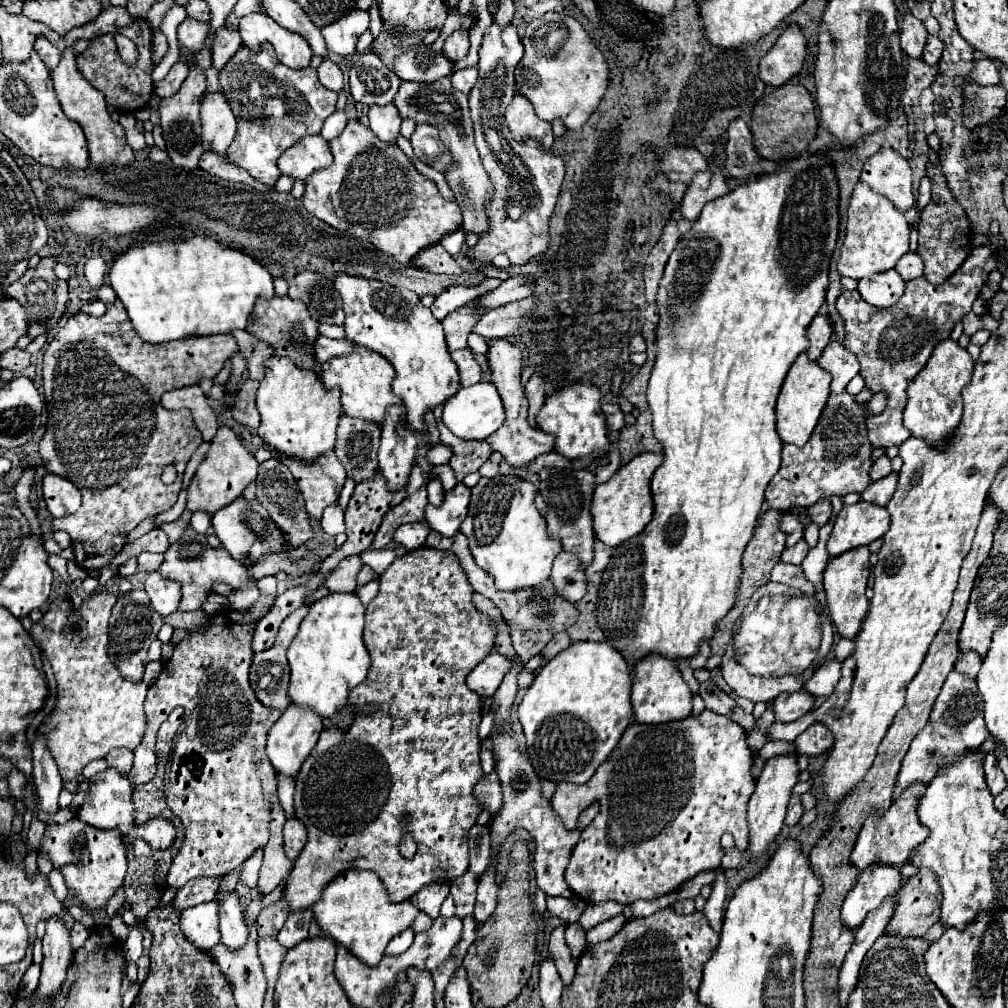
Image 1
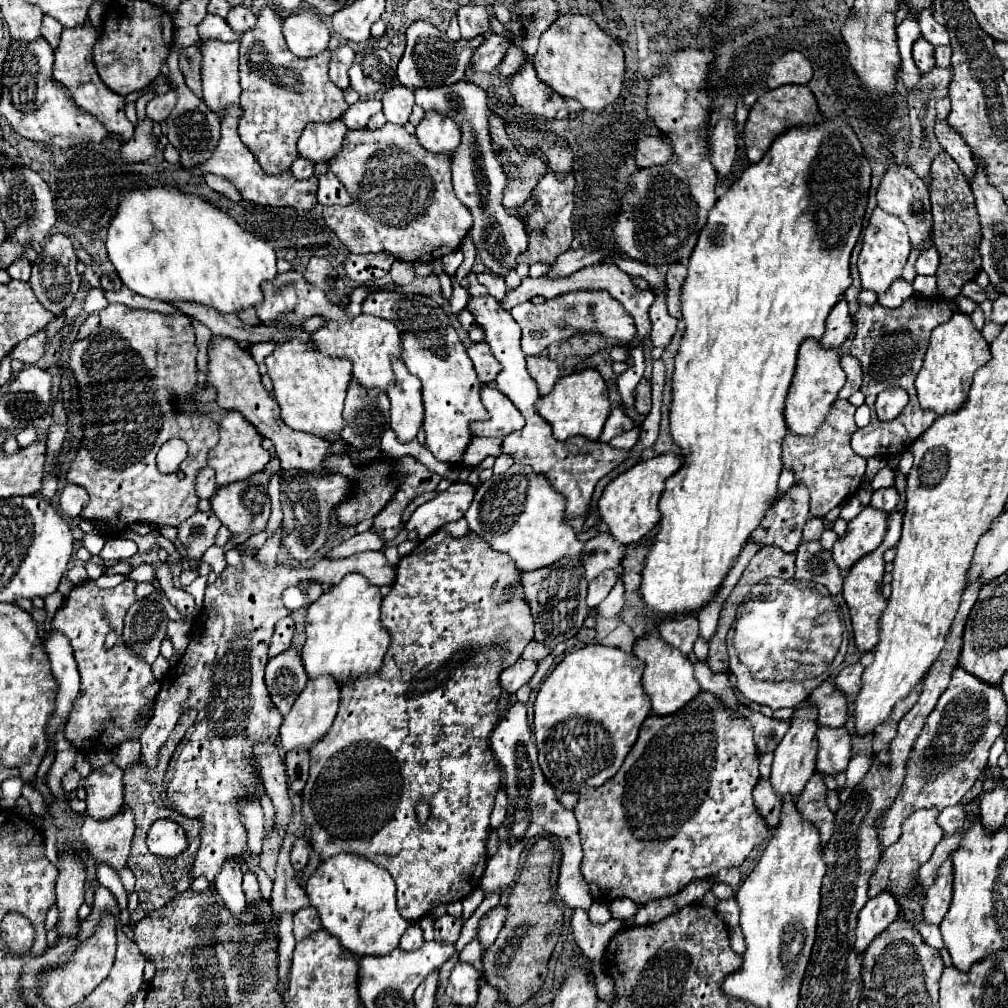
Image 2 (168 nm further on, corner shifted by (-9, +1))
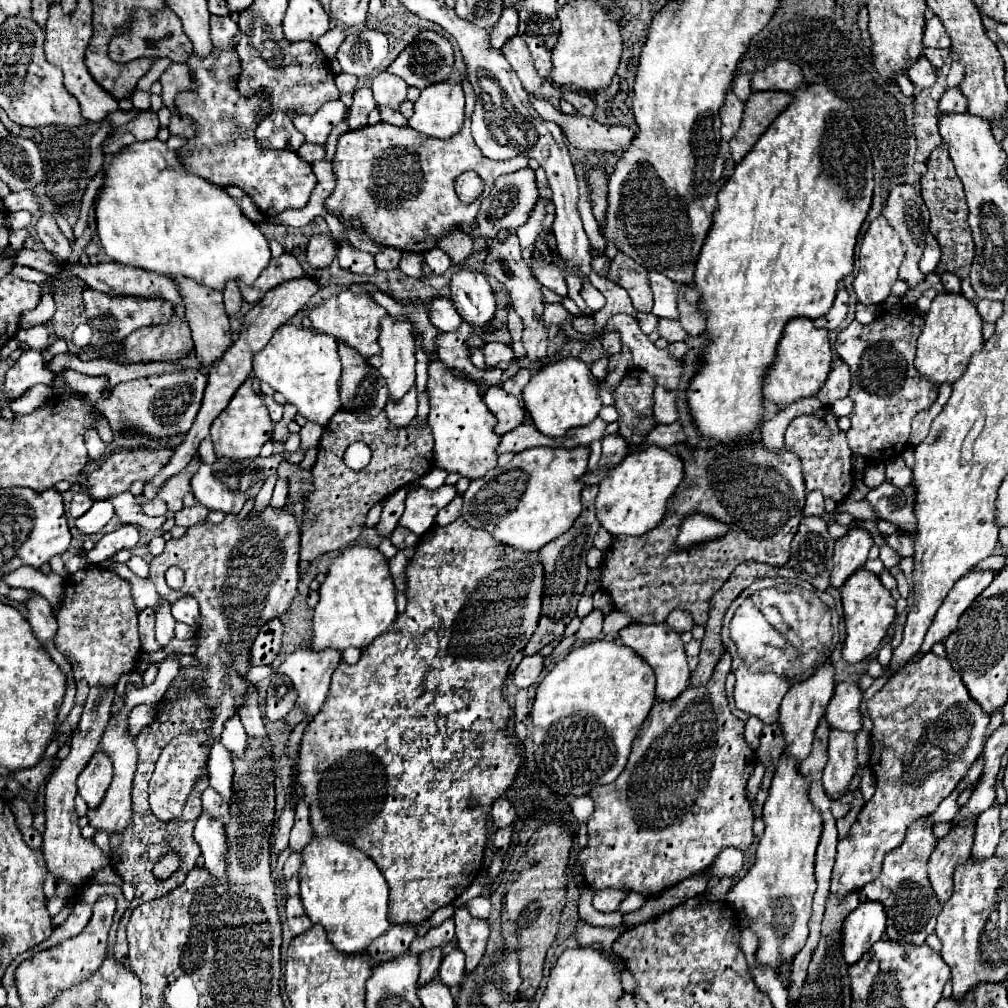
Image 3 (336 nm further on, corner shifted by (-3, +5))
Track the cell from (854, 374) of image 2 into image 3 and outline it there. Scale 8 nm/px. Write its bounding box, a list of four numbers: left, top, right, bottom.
[817,364,851,406]

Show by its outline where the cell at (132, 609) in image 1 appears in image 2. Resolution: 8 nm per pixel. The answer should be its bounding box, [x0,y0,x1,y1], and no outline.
[123,598,167,664]

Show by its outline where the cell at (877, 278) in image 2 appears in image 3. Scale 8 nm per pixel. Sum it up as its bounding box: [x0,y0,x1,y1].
[853,216,903,306]

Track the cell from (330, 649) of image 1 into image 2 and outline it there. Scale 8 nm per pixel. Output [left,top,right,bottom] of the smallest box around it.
[301,574,389,684]

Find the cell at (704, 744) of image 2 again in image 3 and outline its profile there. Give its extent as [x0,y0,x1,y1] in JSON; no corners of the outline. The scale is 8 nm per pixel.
[579,654,757,896]

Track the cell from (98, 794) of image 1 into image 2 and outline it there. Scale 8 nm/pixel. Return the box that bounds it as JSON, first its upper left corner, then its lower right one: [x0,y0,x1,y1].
[83,764,123,820]

